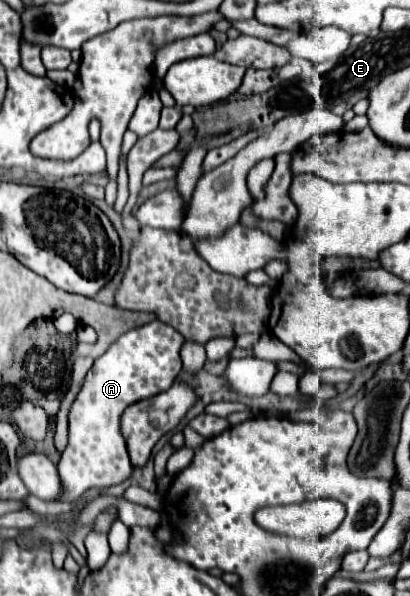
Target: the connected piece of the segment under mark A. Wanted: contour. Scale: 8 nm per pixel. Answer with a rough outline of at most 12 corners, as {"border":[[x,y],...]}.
{"border":[[130,329],[94,361],[56,465],[66,497],[130,477],[128,405],[170,389],[184,337]]}

